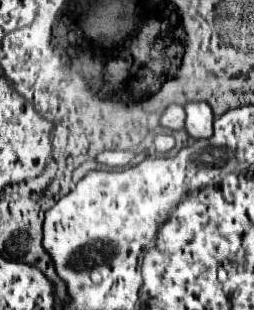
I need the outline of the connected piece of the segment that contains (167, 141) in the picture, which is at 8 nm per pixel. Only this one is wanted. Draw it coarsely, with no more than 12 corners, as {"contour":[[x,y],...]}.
{"contour":[[166,132],[154,136],[158,152],[168,152],[174,146],[174,136]]}

